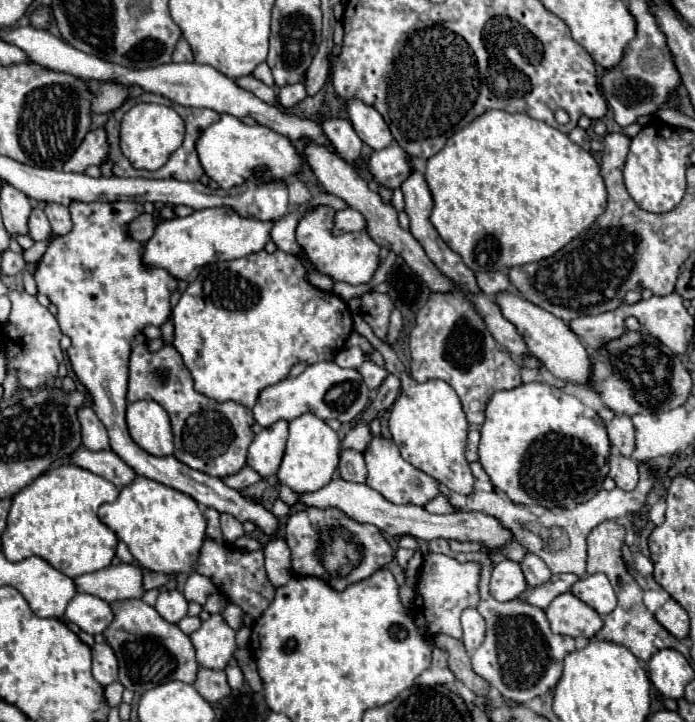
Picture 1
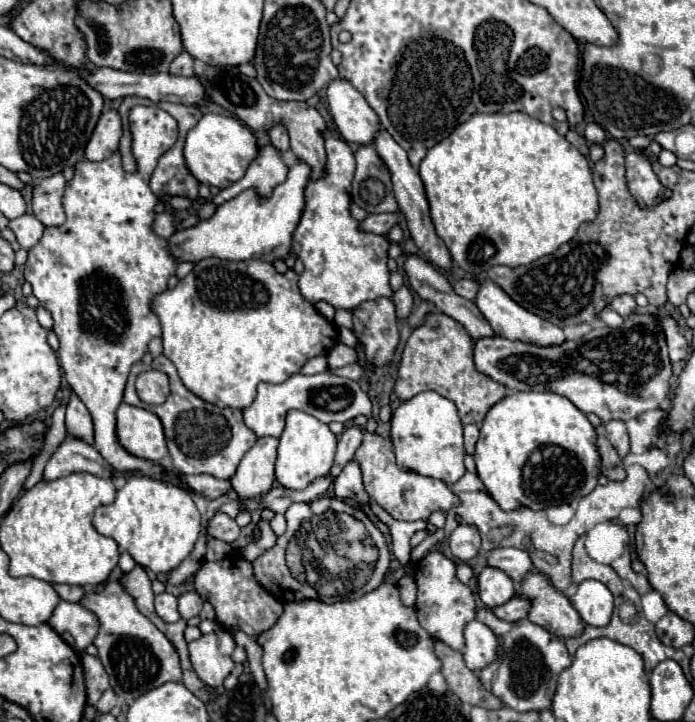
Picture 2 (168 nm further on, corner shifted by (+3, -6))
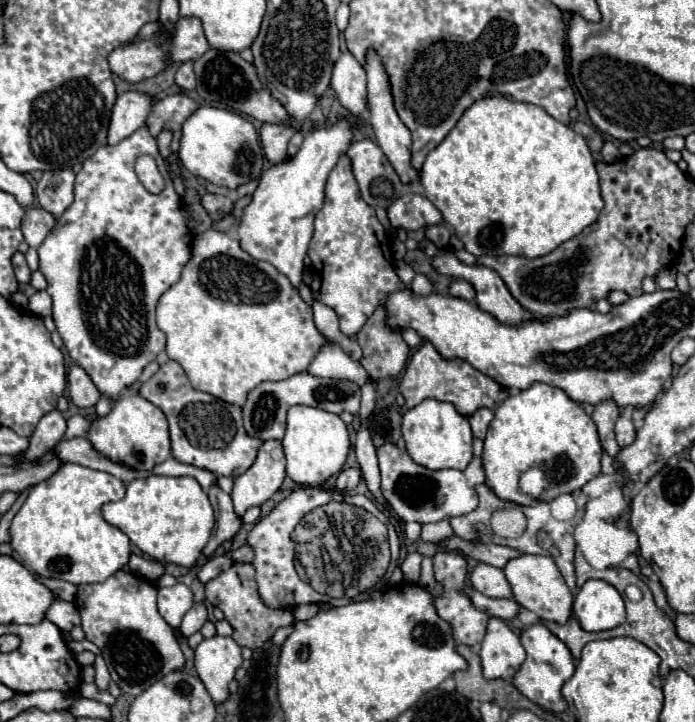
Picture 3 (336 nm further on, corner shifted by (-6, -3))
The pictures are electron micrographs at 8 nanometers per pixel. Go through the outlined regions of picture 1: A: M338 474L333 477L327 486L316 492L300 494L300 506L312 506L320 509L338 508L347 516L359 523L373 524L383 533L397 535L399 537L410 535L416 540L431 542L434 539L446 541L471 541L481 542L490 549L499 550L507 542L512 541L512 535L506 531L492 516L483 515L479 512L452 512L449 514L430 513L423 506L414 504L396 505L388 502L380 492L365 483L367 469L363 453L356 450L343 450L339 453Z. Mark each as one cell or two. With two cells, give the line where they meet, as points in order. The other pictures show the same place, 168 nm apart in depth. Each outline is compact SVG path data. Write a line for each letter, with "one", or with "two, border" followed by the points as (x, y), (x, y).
A: two, border (336, 475), (348, 481), (364, 483)

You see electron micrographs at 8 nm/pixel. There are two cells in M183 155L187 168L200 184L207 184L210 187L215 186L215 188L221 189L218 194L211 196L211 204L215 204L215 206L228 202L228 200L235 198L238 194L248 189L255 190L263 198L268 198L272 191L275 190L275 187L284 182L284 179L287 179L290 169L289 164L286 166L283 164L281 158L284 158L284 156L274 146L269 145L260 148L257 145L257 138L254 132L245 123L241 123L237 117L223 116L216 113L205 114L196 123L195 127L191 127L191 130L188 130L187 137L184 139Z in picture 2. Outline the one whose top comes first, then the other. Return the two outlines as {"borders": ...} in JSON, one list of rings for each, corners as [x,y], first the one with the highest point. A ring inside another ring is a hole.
{"borders":[[[[207,113],[188,130],[183,155],[187,168],[200,184],[225,189],[243,178],[249,165],[259,156],[259,149],[254,132],[237,117]]],[[[274,146],[261,147],[259,156],[249,165],[243,178],[211,196],[211,204],[215,206],[224,204],[248,189],[255,190],[263,198],[268,198],[275,187],[287,179],[290,166],[289,164],[285,166],[281,158],[284,158],[283,154]]]]}

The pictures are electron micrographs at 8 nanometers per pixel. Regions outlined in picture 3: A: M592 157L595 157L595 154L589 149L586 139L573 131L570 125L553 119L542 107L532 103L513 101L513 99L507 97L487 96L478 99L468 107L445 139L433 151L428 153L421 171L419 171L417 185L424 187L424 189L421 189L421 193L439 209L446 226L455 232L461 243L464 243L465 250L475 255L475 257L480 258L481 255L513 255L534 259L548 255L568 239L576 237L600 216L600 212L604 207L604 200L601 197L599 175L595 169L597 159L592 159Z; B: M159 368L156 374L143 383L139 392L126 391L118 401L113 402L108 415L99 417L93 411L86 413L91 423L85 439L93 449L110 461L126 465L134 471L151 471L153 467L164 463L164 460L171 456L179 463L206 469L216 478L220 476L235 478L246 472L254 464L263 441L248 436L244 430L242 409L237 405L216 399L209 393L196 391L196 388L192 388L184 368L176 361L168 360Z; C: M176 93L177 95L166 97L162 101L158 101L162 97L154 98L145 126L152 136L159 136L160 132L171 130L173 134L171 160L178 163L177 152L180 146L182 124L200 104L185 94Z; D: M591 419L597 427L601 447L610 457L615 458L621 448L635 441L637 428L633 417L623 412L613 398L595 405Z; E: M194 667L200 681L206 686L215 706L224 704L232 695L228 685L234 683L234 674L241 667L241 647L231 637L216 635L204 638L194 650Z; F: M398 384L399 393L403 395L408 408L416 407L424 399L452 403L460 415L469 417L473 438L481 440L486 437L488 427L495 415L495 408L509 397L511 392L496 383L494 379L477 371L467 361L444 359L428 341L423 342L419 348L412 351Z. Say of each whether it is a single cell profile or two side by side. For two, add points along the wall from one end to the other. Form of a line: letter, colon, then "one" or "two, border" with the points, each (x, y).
A: one
B: two, border (138, 393), (155, 404), (163, 413), (168, 424), (171, 455)
C: one
D: two, border (622, 411), (614, 423), (614, 438), (621, 447)
E: one
F: two, border (494, 410), (481, 406), (468, 416)

